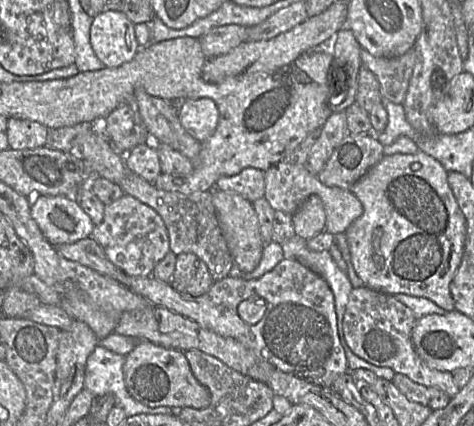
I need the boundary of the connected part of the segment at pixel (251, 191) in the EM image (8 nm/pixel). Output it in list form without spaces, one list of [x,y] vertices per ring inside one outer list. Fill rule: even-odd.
[[[245,168],[237,175],[220,178],[216,183],[216,188],[240,194],[253,203],[264,198],[264,172],[255,168]]]

